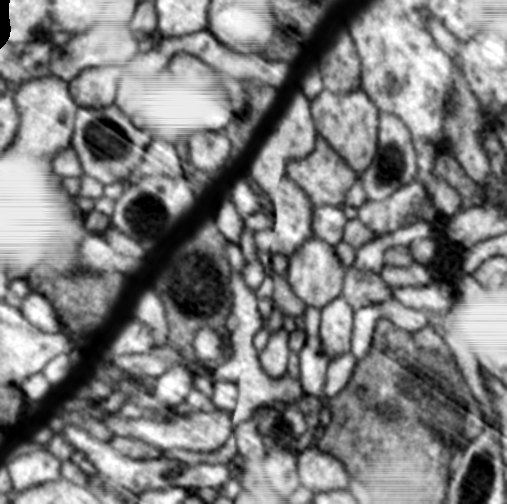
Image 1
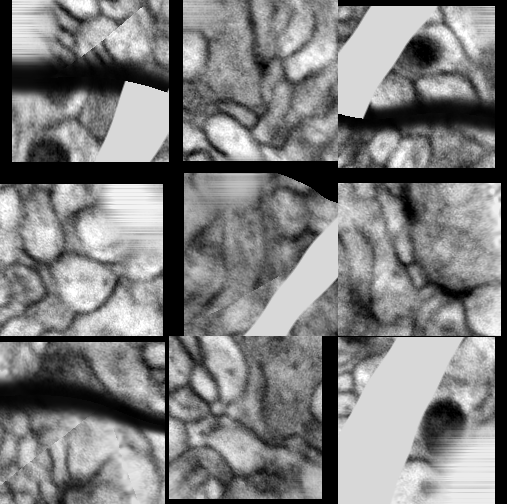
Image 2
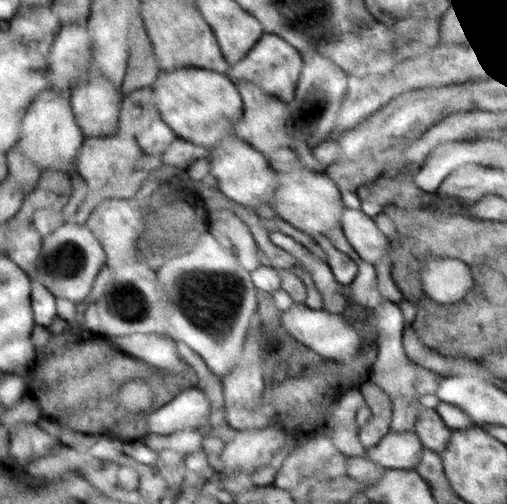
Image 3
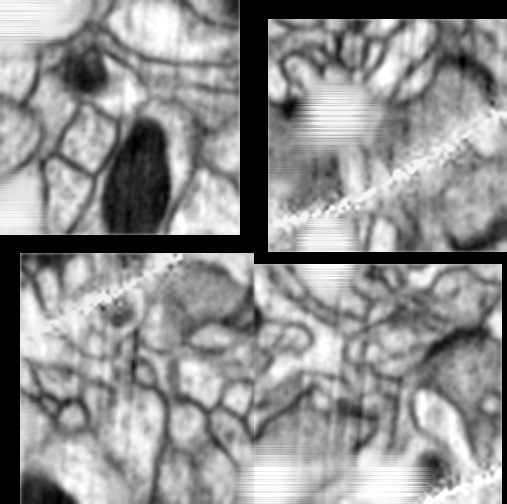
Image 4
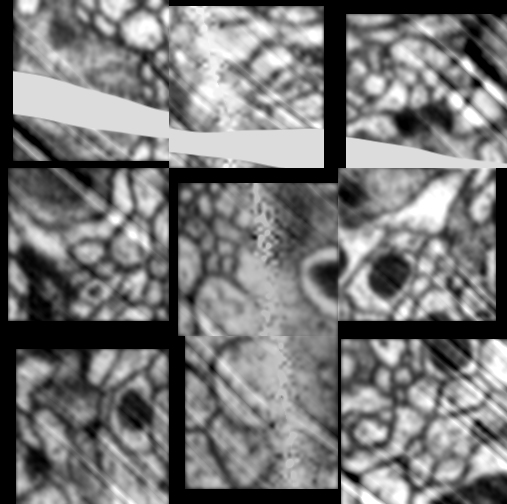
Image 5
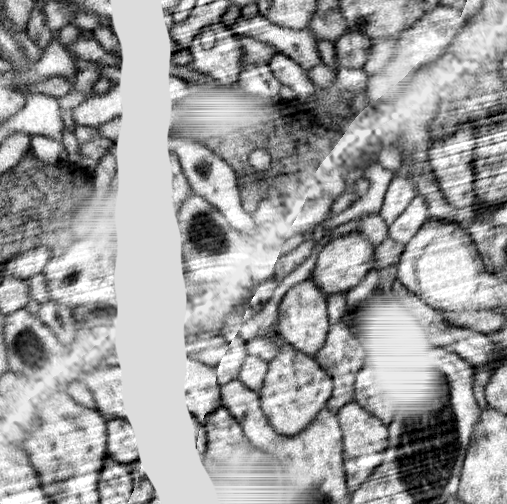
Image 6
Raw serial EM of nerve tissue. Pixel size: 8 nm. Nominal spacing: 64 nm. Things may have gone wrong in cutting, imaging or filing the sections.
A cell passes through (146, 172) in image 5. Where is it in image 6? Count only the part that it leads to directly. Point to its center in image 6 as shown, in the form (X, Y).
(401, 194)

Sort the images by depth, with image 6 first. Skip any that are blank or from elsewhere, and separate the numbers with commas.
6, 4, 3, 2, 1, 5

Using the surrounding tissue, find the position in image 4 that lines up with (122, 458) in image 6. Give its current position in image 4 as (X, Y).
(179, 436)

